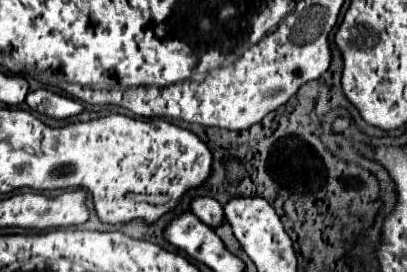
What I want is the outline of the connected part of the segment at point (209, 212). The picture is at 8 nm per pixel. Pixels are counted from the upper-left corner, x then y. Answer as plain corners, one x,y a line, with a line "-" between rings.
195,197
191,201
191,211
209,227
217,227
223,219
223,207
213,197

